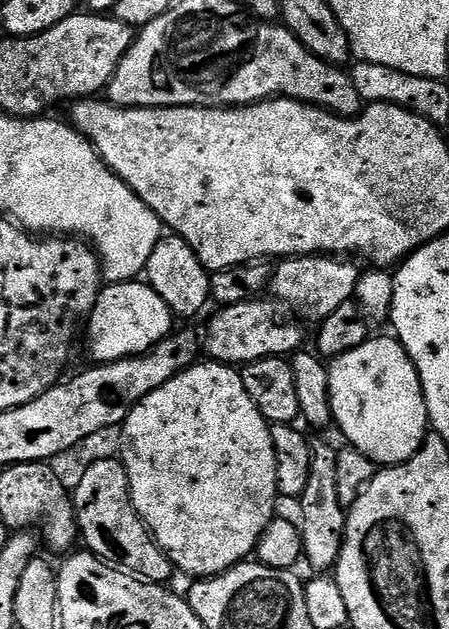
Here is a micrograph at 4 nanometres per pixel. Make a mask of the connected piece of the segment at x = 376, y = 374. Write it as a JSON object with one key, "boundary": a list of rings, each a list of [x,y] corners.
{"boundary":[[[370,340],[359,344],[357,350],[347,352],[341,358],[332,359],[331,362],[331,389],[333,392],[333,421],[336,429],[341,429],[343,433],[349,437],[348,445],[356,448],[359,452],[363,452],[372,462],[380,464],[382,467],[386,466],[398,466],[401,462],[406,460],[415,452],[419,452],[421,443],[426,434],[430,433],[431,427],[429,425],[429,413],[427,408],[423,404],[421,397],[421,381],[419,376],[414,371],[413,362],[410,358],[405,357],[404,350],[400,349],[396,341],[390,340],[390,342],[376,342],[376,340]]]}

